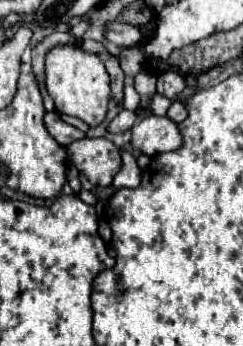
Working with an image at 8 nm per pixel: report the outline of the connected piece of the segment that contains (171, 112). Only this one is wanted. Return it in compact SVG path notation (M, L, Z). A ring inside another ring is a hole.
M172 101L172 105L170 105L170 109L168 109L166 115L168 115L174 123L182 123L182 121L186 119L188 111L186 111L186 107L184 107L180 101Z

